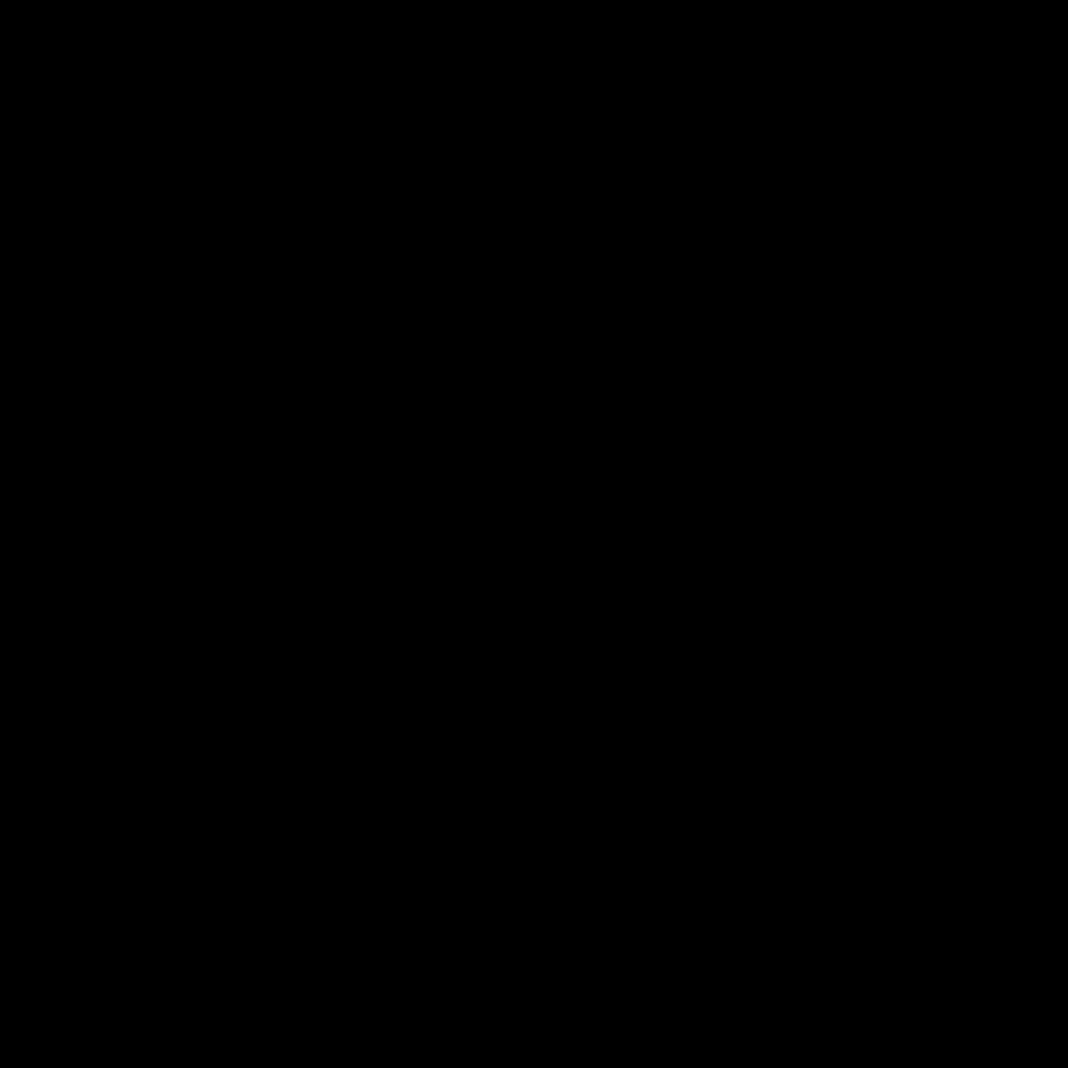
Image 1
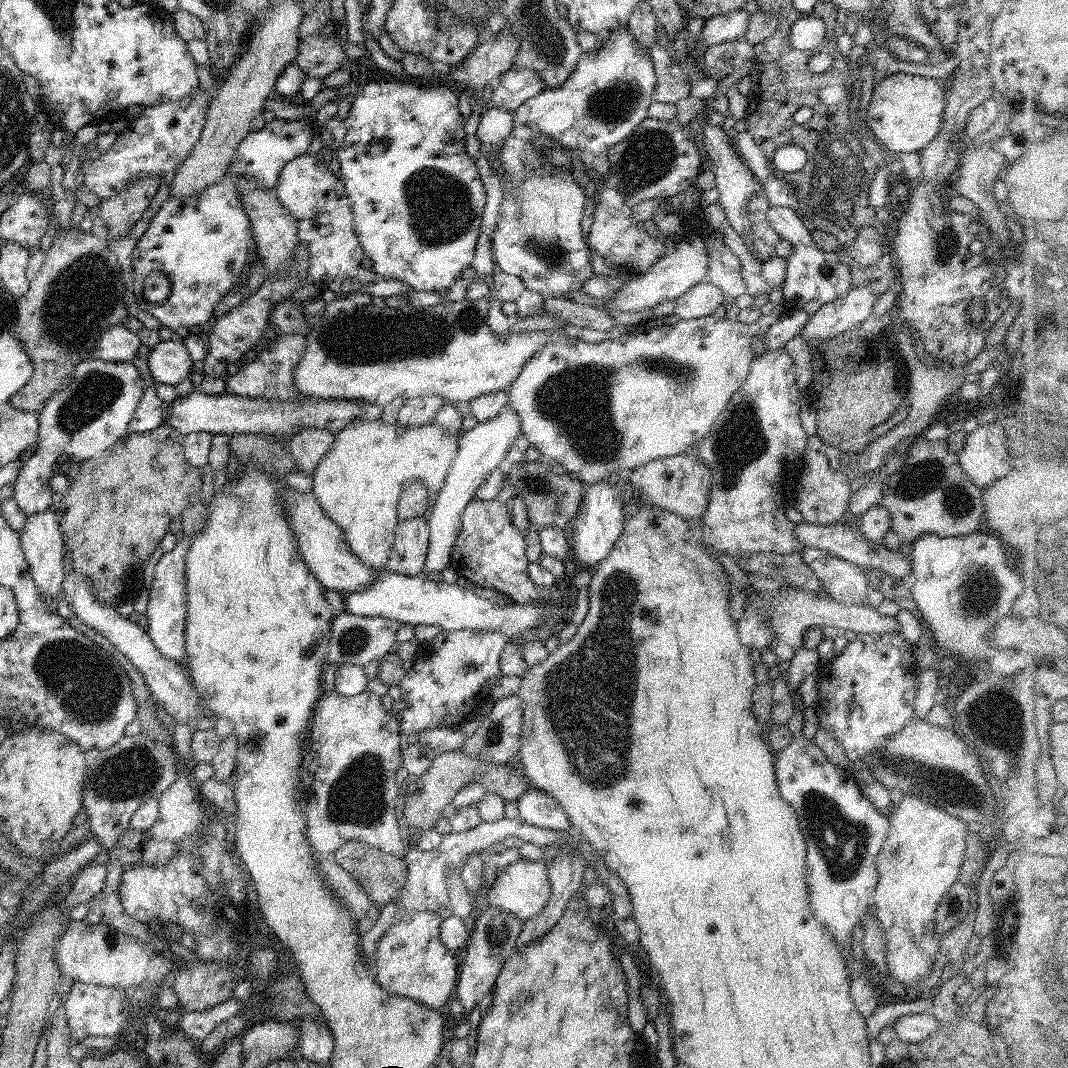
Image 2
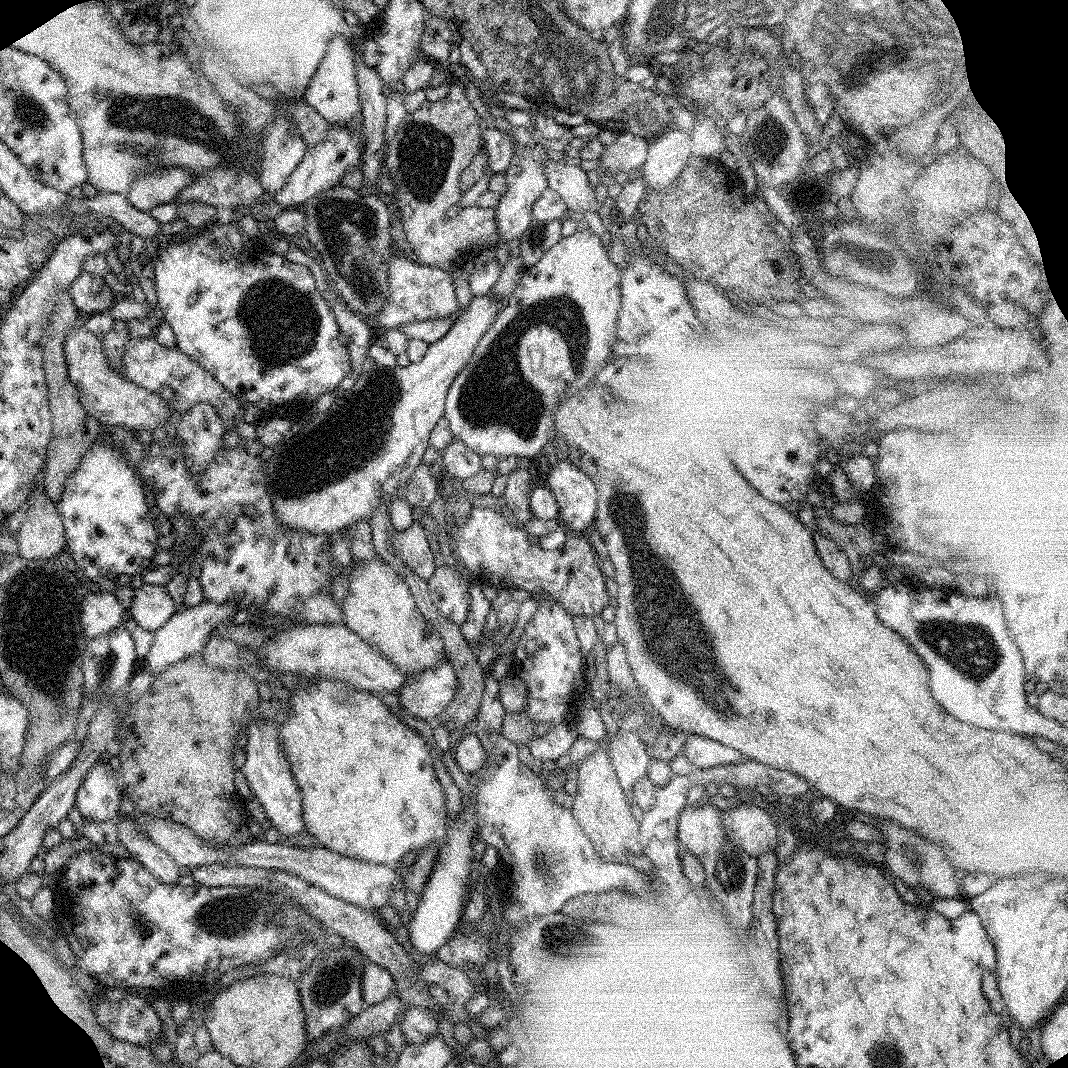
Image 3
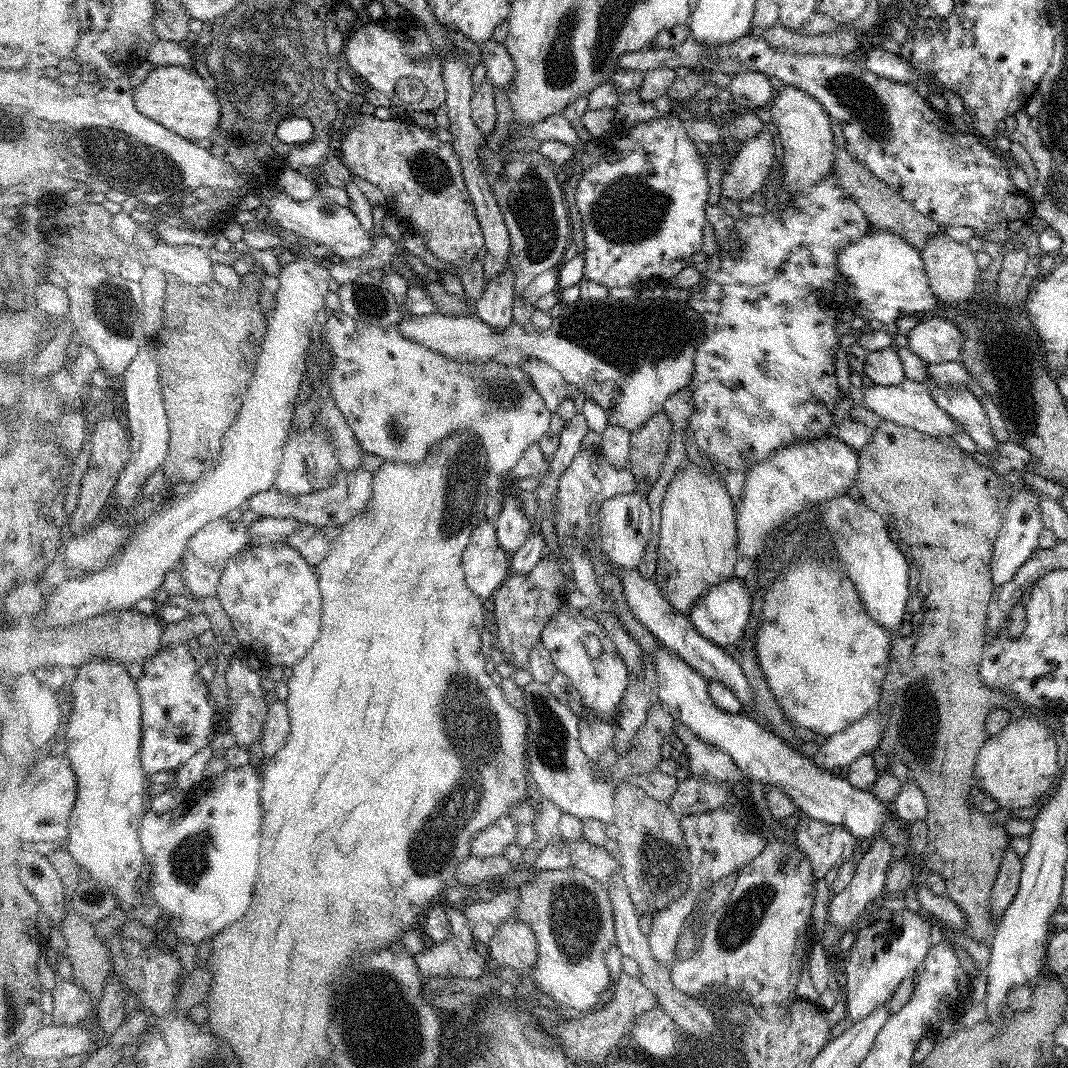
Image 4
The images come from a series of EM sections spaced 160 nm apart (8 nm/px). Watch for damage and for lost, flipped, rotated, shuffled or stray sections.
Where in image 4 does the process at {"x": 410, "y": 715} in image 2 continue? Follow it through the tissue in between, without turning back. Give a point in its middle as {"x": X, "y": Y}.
{"x": 600, "y": 685}

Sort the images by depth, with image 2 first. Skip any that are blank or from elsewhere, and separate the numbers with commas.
2, 3, 4

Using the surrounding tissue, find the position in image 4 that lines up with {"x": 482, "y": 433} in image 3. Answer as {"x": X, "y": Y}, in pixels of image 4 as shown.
{"x": 528, "y": 427}

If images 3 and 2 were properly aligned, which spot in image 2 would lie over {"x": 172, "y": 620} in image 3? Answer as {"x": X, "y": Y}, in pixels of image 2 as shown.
{"x": 181, "y": 388}

